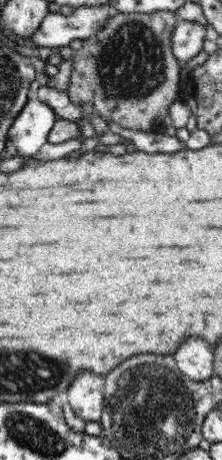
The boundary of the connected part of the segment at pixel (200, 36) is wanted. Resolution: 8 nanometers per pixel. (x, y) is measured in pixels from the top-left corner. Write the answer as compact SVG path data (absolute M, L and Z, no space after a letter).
M184 20L178 26L174 26L171 35L171 48L178 63L185 64L189 59L198 55L203 50L206 28L198 22Z

